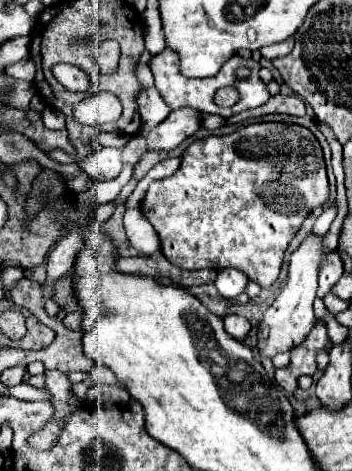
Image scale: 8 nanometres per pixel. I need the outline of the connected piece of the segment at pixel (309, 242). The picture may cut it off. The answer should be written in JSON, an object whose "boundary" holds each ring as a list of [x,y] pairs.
{"boundary":[[[310,231],[306,235],[306,239],[300,243],[300,247],[292,253],[290,267],[288,267],[288,281],[282,287],[280,295],[276,297],[276,301],[268,307],[268,311],[266,311],[266,315],[264,315],[262,323],[260,323],[258,347],[266,357],[274,357],[276,353],[292,349],[294,345],[304,341],[304,337],[314,327],[316,317],[314,317],[312,303],[316,299],[320,265],[326,259],[328,259],[328,253],[324,251],[324,235],[316,235],[314,231]]]}

